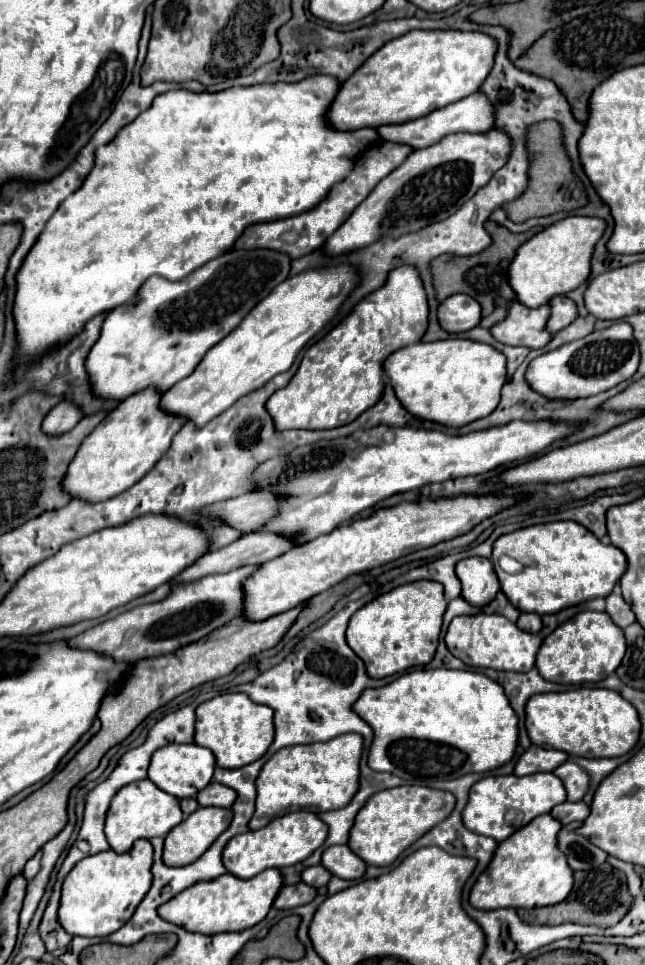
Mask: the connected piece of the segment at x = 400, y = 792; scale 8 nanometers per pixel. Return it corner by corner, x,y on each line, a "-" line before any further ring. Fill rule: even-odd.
397,786
377,792
359,810
355,828
351,830
349,848
367,864
391,866
405,848
427,834
435,824
443,822
455,808
455,796
451,792
427,788
427,786

